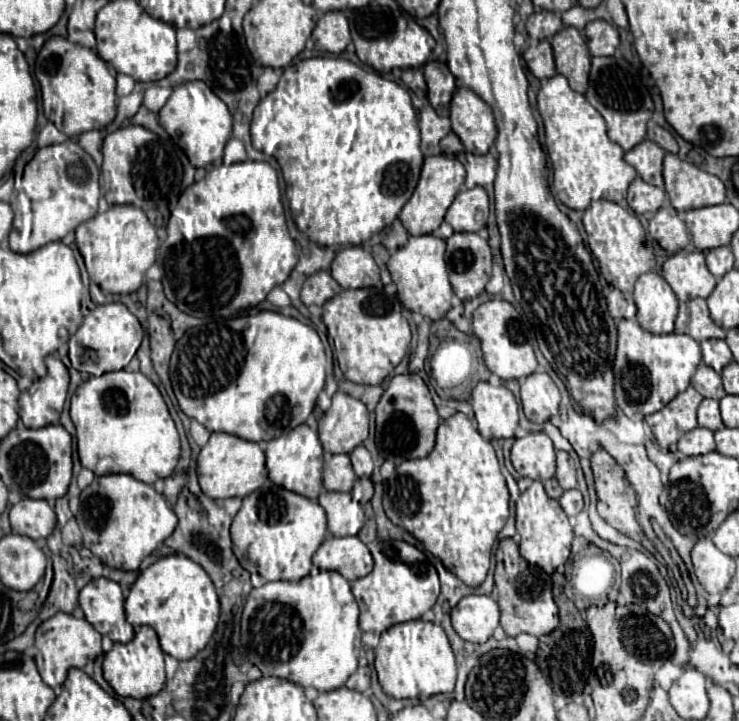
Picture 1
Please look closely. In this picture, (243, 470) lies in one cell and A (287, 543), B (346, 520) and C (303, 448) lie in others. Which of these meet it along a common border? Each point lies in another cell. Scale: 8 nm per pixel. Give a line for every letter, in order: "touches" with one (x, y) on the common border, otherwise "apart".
A: touches (254, 491)
B: apart
C: touches (265, 464)

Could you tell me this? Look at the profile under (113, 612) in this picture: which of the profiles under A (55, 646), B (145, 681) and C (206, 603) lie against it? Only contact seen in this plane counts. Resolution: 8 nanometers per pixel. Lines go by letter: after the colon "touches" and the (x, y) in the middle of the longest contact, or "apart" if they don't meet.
A: touches (93, 627)
B: touches (127, 641)
C: touches (125, 614)

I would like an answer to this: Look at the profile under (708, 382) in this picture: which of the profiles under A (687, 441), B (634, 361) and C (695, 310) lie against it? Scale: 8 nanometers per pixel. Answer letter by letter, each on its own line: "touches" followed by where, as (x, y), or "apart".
A: apart
B: touches (694, 372)
C: apart

